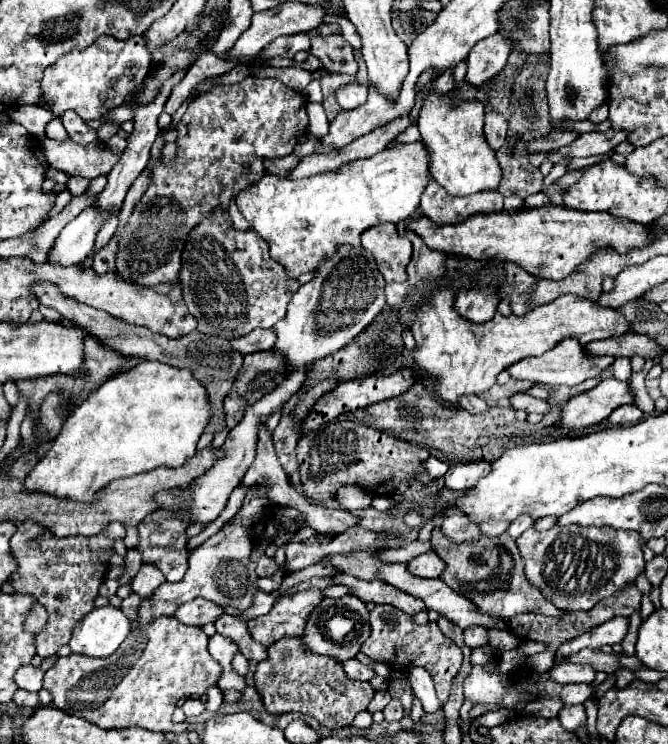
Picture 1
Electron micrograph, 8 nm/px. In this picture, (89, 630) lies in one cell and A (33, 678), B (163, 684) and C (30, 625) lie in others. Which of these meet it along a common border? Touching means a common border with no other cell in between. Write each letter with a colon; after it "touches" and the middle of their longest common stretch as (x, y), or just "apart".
A: apart
B: touches (102, 657)
C: apart

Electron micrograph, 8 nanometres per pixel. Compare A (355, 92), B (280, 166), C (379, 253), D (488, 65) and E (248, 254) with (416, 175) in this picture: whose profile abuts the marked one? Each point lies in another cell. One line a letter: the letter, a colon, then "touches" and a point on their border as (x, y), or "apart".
A: apart
B: touches (275, 174)
C: touches (371, 226)
D: apart
E: touches (271, 256)

